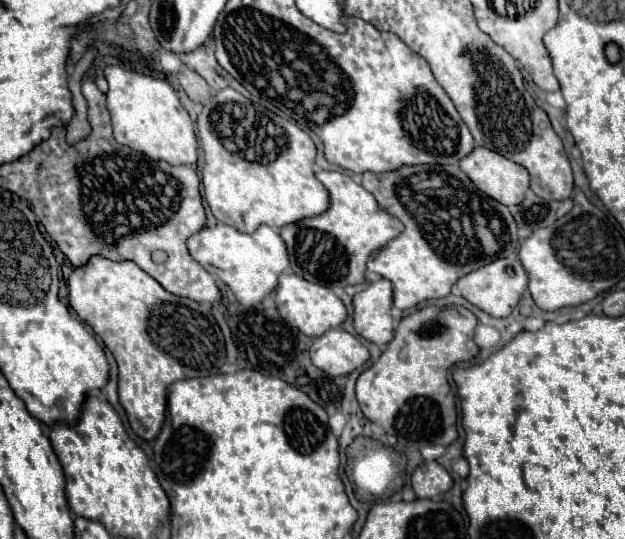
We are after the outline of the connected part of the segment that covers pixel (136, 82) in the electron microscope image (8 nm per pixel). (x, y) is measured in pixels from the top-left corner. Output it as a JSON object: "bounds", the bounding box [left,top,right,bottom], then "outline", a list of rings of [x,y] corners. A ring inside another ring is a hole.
{"bounds":[103,64,197,164],"outline":[[[119,64],[105,66],[103,74],[109,82],[107,110],[111,114],[113,134],[119,144],[169,164],[197,162],[197,138],[193,132],[193,122],[187,116],[187,110],[181,106],[173,86],[153,76],[133,74]]]}

